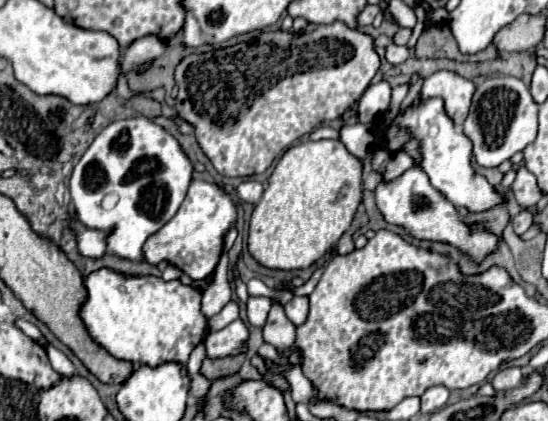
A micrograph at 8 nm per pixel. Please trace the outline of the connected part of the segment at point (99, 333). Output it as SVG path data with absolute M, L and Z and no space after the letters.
M100 268L84 276L84 288L86 288L86 300L80 306L80 318L88 334L94 338L94 342L120 360L146 366L158 366L164 362L186 364L194 346L208 332L206 318L200 312L202 292L182 284L180 280L164 282L158 276L126 276L114 272L112 268Z

